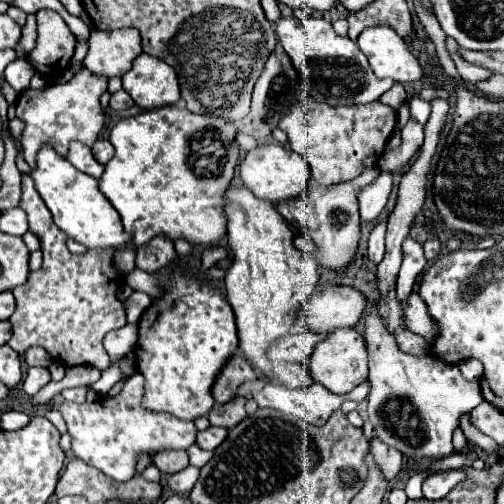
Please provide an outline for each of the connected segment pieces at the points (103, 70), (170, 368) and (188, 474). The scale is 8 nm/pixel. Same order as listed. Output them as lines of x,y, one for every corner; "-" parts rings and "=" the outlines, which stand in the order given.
119,28
119,30
91,30
91,36
89,36
89,52
83,60
85,68
91,70
93,74
99,74
99,76
107,76
107,78
113,78
113,76
123,76
127,70
131,70
131,64
133,60
141,54
141,36
139,36
139,30
135,28
=
175,268
161,298
155,300
139,320
139,342
135,346
135,354
137,354
137,370
145,376
143,406
155,412
169,412
183,420
195,420
197,416
207,416
207,412
213,408
211,384
219,374
221,366
237,348
239,342
237,342
235,318
225,298
217,290
213,290
209,282
197,282
189,274
183,274
181,268
=
189,464
189,466
187,466
187,468
183,468
181,472
177,472
177,474
169,476
167,486
169,486
169,490
173,490
173,492
177,492
177,494
187,496
187,494
191,492
191,486
195,486
197,478
199,478
199,468

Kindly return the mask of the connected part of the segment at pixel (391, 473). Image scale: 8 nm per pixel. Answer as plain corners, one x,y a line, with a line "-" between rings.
377,438
371,440
371,456
375,460
375,464
379,466
381,474
385,480
395,480
395,476
401,472
401,464
403,464
403,456
399,454
399,450
377,442

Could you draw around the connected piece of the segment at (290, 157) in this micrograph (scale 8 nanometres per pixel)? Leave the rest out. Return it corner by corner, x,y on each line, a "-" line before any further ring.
259,144
257,148
249,150
245,158
239,162
239,176
255,196
269,202
297,198
307,192
307,186
311,182
307,162
303,162
303,158
299,158
299,154
295,154
293,150
283,148
279,144

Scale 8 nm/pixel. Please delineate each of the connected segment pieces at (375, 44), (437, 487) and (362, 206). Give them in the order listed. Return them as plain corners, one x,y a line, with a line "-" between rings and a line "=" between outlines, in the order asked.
373,26
359,34
361,52
367,56
377,78
391,78
395,82
413,82
423,76
423,68
409,52
407,44
389,26
=
449,470
449,472
437,472
425,478
423,482
423,496
427,500
439,500
443,498
455,484
459,484
466,479
463,470
=
381,172
377,182
369,184
367,188
363,188
359,192
359,212
361,212
361,220
371,222
375,220
381,210
387,204
389,192
391,192
391,174
389,172

